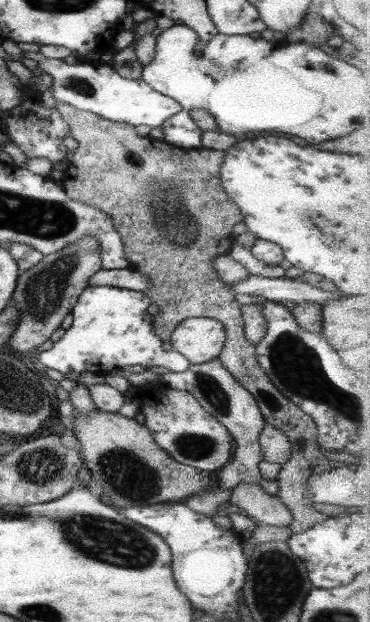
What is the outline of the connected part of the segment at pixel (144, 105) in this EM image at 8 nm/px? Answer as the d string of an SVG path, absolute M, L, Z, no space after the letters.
M39 52L25 53L23 57L37 62L36 74L47 73L51 76L49 88L55 101L69 104L76 110L83 110L115 123L129 123L133 127L147 125L150 128L159 127L180 110L180 105L175 100L153 91L142 78L125 79L112 66L105 66L101 62L69 65L61 59L43 57Z

